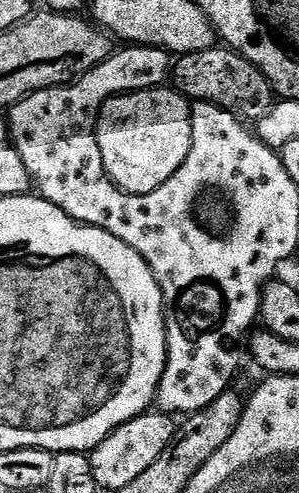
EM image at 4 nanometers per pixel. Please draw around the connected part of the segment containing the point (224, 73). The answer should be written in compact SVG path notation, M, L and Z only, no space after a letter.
M230 48L182 55L174 63L173 82L187 98L195 102L213 104L251 124L258 123L259 118L268 114L277 101L275 90L271 87L265 72L261 72L257 64L245 60L245 56L236 54Z

